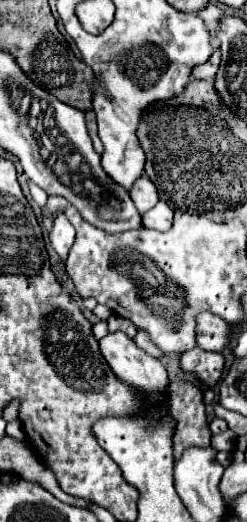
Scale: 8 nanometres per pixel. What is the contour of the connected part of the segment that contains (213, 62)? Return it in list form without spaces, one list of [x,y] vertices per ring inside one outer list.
[[[215,50],[215,54],[213,54],[205,64],[195,66],[195,74],[193,74],[193,78],[195,78],[195,80],[213,80],[215,74],[217,74],[219,62],[221,62],[221,52]]]

